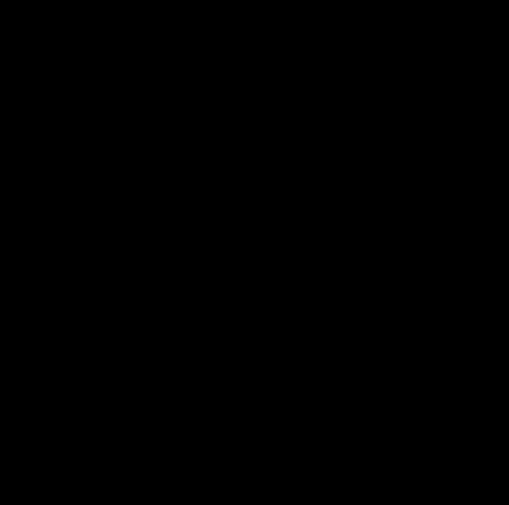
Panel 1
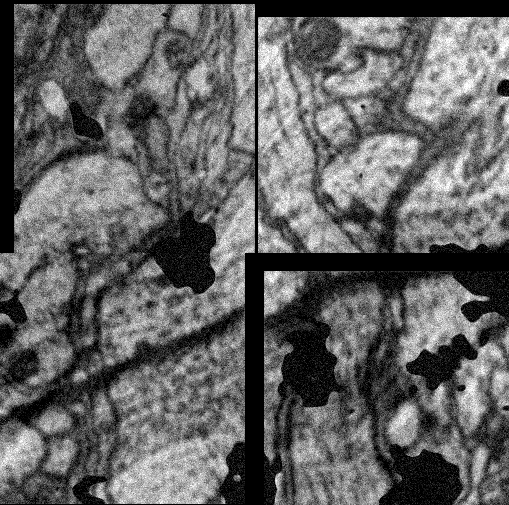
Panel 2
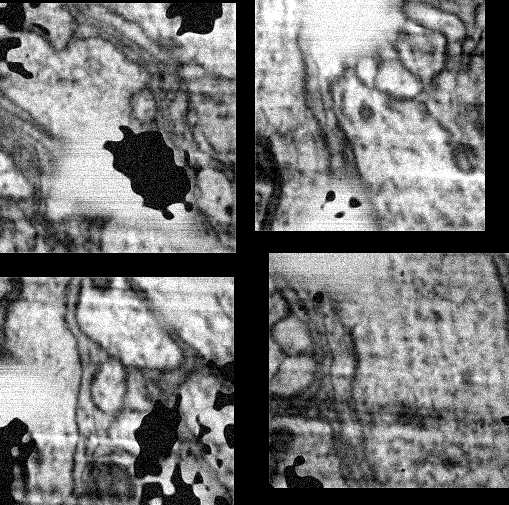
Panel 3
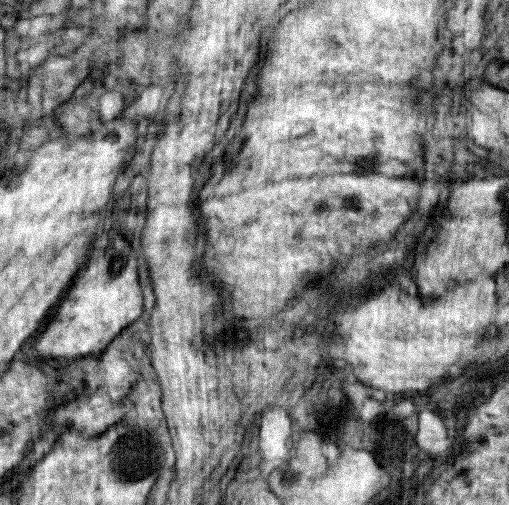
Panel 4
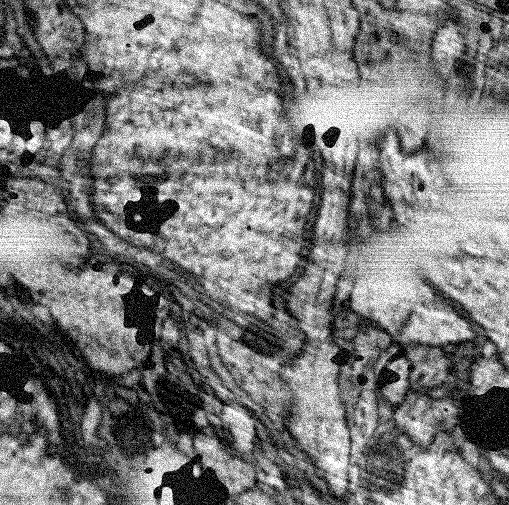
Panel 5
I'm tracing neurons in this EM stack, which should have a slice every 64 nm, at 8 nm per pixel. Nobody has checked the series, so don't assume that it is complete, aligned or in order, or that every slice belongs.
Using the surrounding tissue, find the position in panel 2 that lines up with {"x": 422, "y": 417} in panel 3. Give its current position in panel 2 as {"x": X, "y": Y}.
{"x": 169, "y": 342}

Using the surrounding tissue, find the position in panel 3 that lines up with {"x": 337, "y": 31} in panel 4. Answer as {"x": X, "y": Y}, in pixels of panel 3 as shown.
{"x": 436, "y": 274}

